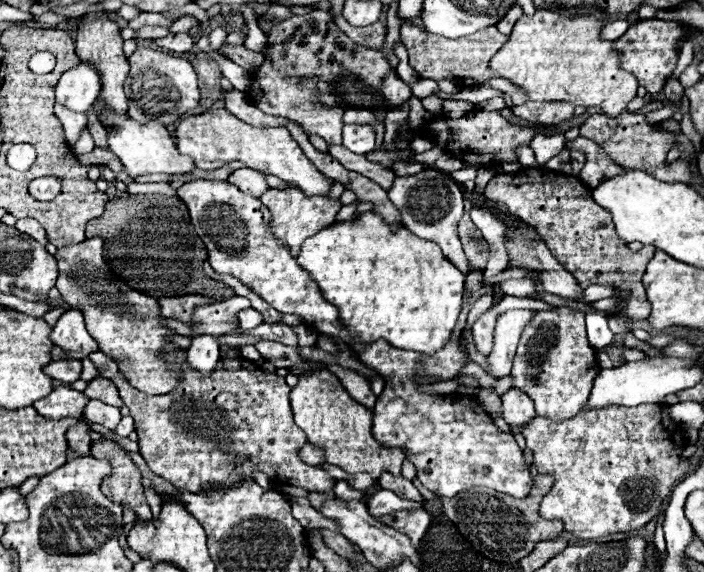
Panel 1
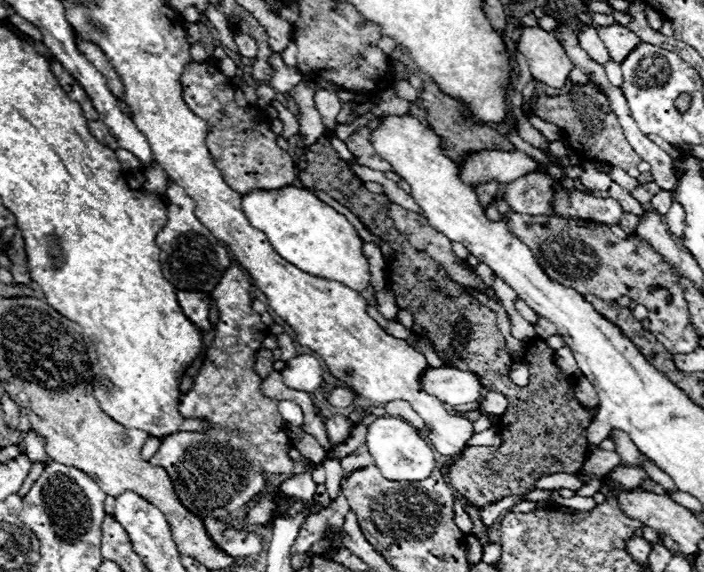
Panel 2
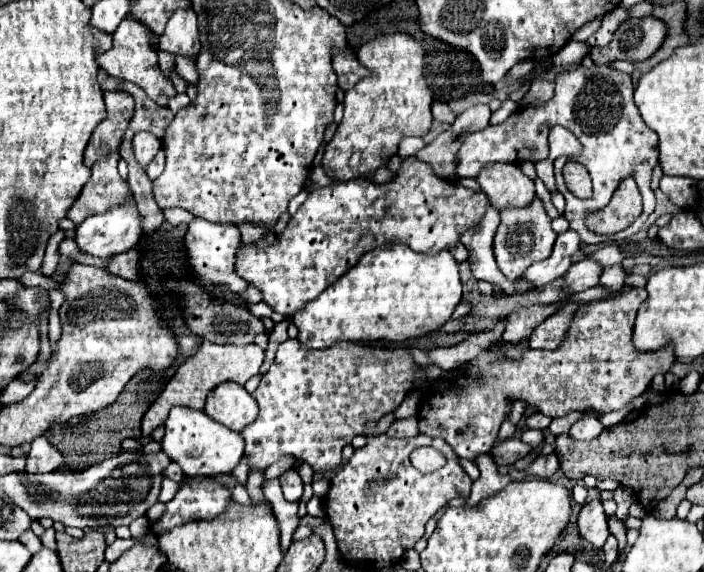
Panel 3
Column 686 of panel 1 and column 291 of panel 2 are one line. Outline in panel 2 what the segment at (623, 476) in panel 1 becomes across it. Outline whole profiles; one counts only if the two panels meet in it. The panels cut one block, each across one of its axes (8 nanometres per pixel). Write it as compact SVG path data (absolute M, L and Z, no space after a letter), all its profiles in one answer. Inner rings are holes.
M232 262L212 292L220 322L216 324L208 358L196 374L190 392L180 402L184 418L204 418L212 424L212 430L206 434L178 432L168 436L150 458L150 464L162 466L168 472L186 510L200 518L224 518L236 512L264 490L272 474L290 476L294 468L288 456L288 428L278 412L278 400L262 394L262 380L254 372L256 352L270 332L262 324L260 314L254 314L248 290L246 274Z

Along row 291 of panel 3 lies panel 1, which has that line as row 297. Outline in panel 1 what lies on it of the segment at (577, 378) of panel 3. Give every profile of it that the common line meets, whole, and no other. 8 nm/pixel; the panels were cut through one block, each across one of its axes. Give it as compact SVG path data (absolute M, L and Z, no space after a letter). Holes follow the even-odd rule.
M520 168L518 172L494 176L486 186L486 198L504 202L514 216L536 228L554 258L574 274L582 288L588 288L590 284L614 286L628 294L628 302L622 304L628 318L642 320L650 316L650 304L646 302L640 278L656 248L644 246L638 252L630 250L628 244L614 232L610 212L594 204L590 188L576 176L546 168Z

